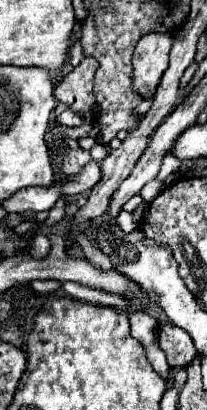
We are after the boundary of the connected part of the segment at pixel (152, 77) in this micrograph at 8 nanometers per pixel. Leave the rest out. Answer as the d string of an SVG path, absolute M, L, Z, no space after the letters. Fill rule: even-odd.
M171 32L143 34L133 52L133 88L141 96L151 96L169 66L169 52L173 46Z

